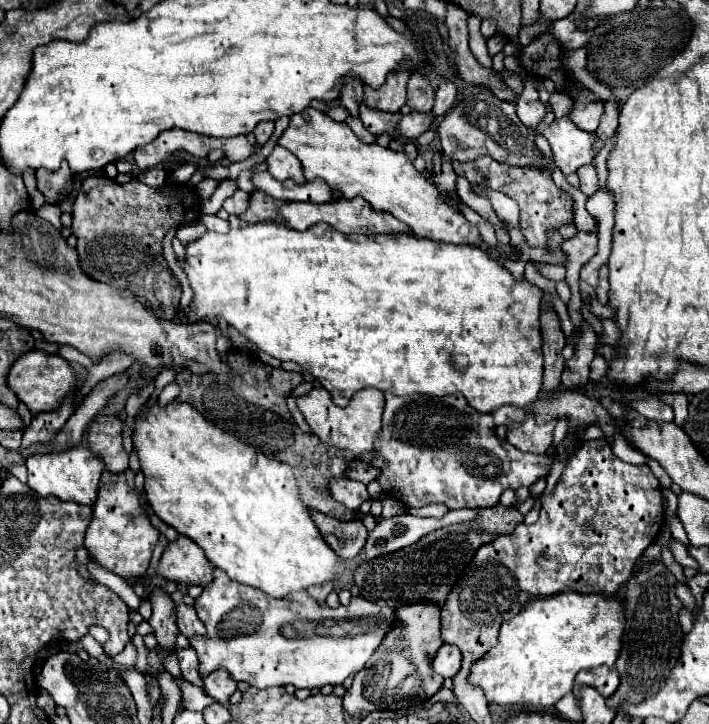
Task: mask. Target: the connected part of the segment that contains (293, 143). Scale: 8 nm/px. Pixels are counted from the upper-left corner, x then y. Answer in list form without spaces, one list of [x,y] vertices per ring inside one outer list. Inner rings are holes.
[[[307,108],[305,114],[293,114],[287,130],[281,134],[279,144],[293,152],[305,170],[307,182],[315,178],[325,180],[331,188],[341,188],[345,198],[361,196],[375,210],[383,210],[405,222],[415,236],[431,238],[451,244],[481,244],[479,226],[471,224],[461,210],[447,204],[435,184],[419,172],[413,162],[391,148],[383,148],[377,142],[361,142],[345,122],[335,122],[327,114]],[[303,116],[309,116],[305,120]]]

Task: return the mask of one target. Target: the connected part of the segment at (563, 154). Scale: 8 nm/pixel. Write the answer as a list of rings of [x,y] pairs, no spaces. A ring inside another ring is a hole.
[[[569,118],[555,120],[543,136],[549,140],[555,164],[561,168],[563,174],[571,174],[577,168],[591,164],[595,158],[593,142],[595,134],[587,134],[579,130]]]

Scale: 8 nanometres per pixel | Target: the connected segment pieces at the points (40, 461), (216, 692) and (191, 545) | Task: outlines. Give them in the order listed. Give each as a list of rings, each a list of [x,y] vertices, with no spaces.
[[[75,446],[65,452],[49,452],[49,454],[33,454],[25,462],[29,470],[29,480],[27,484],[41,496],[57,496],[61,500],[73,500],[79,504],[95,504],[97,498],[97,486],[99,478],[103,472],[103,460],[95,456],[89,448],[85,446]]]
[[[213,670],[211,674],[203,676],[205,692],[217,702],[229,702],[231,694],[237,690],[237,682],[227,674],[227,670]]]
[[[179,536],[179,542],[171,542],[165,548],[157,574],[185,586],[207,586],[213,578],[213,564],[199,544],[187,536]]]

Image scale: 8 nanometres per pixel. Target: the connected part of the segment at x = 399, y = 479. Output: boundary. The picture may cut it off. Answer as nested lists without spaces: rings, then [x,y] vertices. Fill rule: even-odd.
[[[387,392],[383,428],[375,450],[377,458],[371,464],[381,468],[377,480],[383,492],[401,500],[407,508],[421,508],[433,502],[441,502],[451,510],[491,508],[507,488],[533,486],[541,476],[549,474],[553,464],[547,456],[527,454],[497,438],[491,414],[467,406],[459,392],[443,398],[395,396]]]

